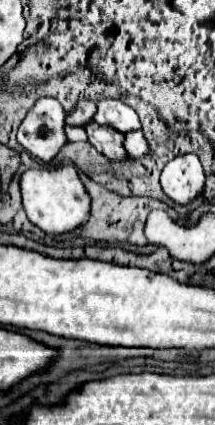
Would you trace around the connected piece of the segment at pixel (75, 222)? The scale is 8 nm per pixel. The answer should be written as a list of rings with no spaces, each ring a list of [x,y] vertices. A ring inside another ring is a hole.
[[[74,165],[56,169],[30,169],[20,179],[22,205],[28,219],[48,235],[62,235],[78,229],[90,217],[90,199]]]

